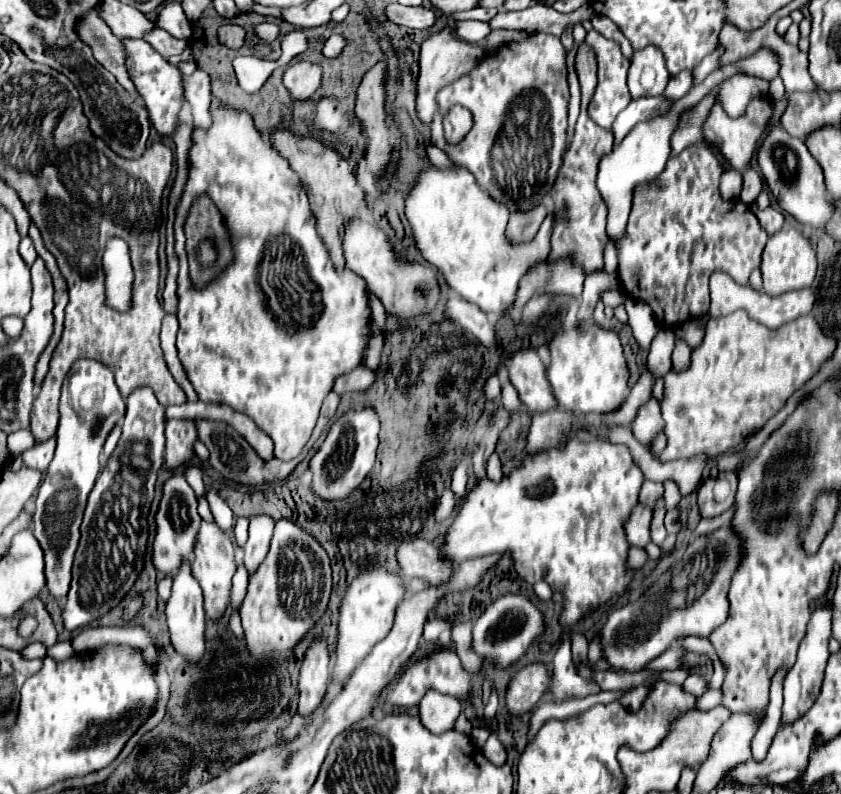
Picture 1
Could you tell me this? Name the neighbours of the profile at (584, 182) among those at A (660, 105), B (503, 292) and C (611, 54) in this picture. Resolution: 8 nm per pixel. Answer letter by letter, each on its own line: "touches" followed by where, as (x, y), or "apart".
A: touches (613, 137)
B: touches (551, 235)
C: touches (591, 99)

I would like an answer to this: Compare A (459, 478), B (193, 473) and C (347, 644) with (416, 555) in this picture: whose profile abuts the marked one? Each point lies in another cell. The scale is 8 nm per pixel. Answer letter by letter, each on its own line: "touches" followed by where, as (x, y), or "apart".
A: apart
B: apart
C: touches (416, 577)

